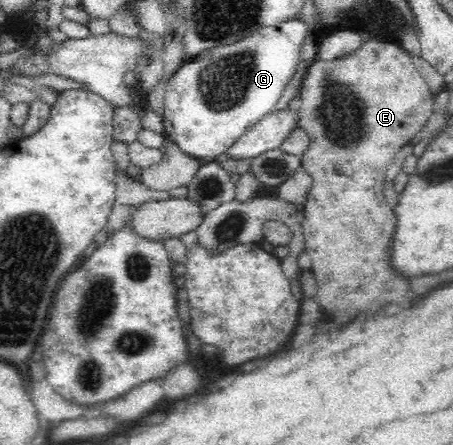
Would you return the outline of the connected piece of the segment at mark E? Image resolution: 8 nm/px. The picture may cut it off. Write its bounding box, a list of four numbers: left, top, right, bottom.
[299,38,435,313]

